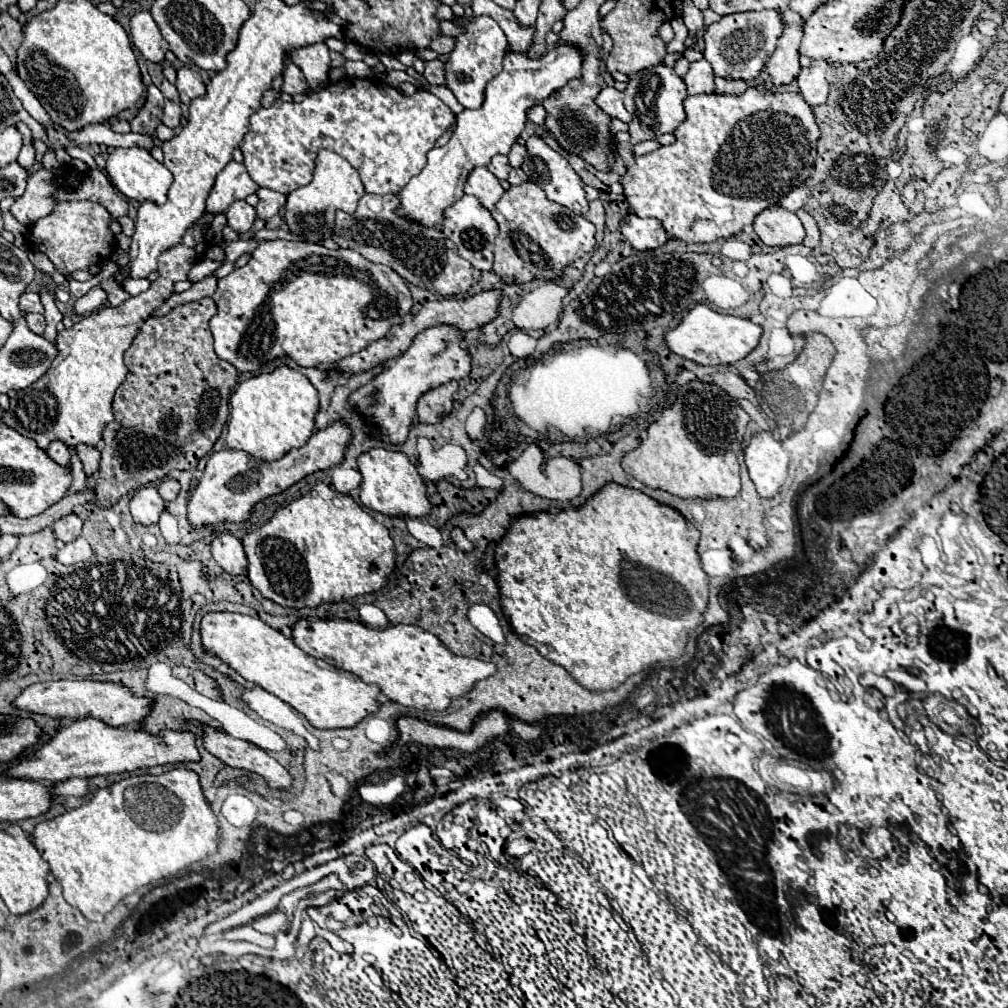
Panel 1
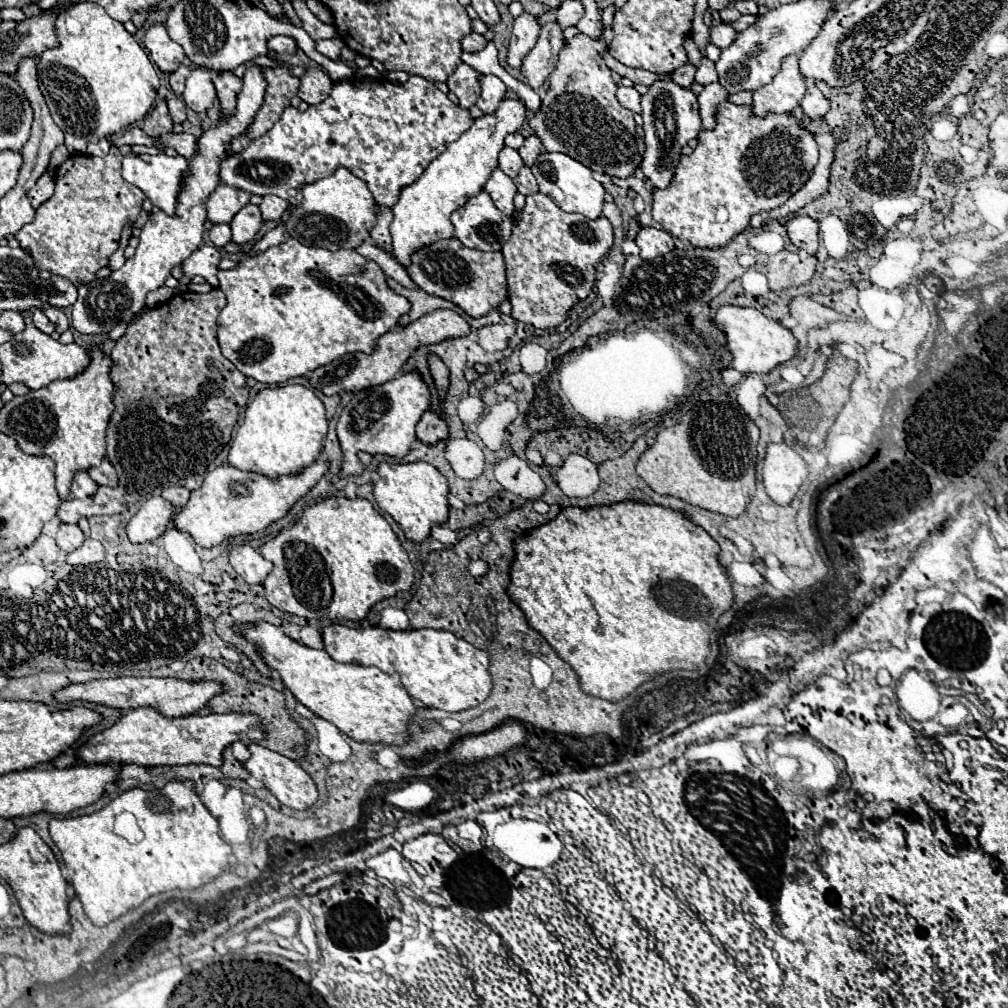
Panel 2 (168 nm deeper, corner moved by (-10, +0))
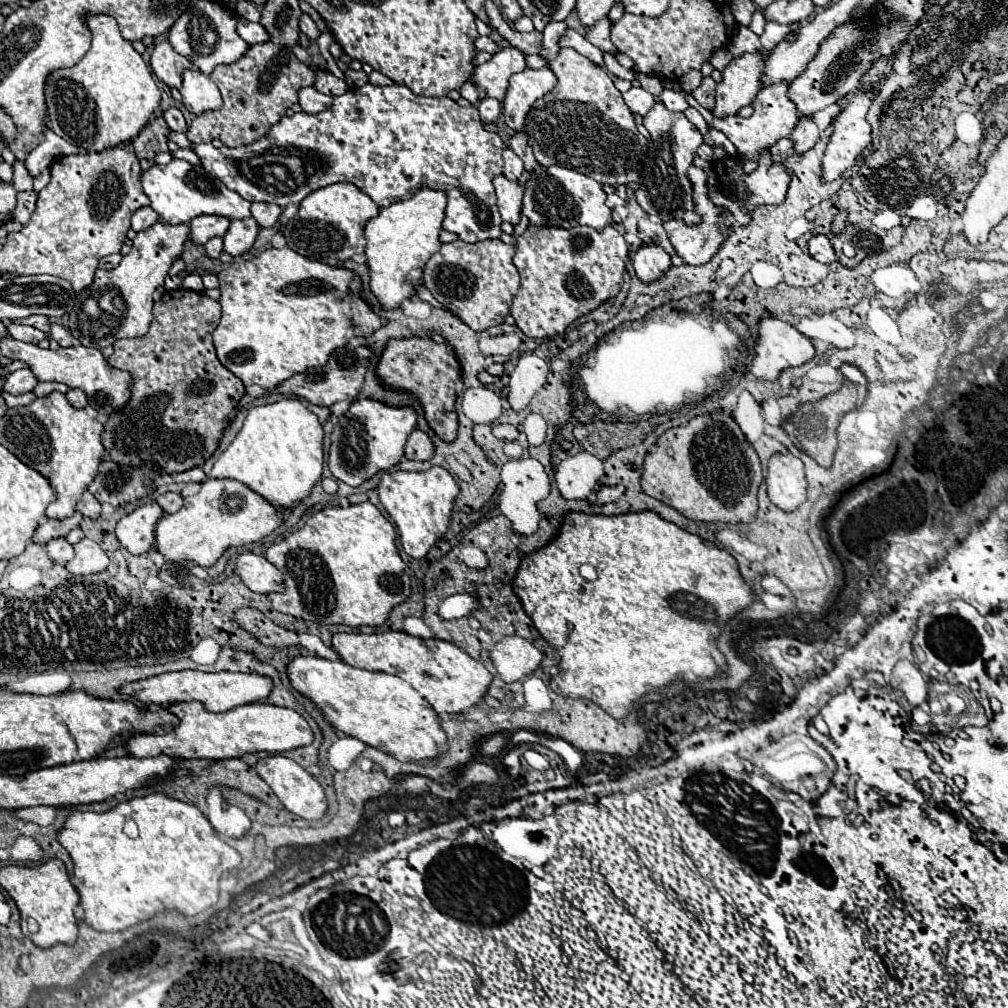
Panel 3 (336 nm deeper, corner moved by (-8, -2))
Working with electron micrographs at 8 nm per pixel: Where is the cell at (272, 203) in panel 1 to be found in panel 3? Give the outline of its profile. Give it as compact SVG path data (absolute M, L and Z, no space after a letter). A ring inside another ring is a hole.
M254 202L252 204L252 216L262 228L276 226L276 222L280 220L280 214L282 214L282 210L274 204L268 204L268 202Z

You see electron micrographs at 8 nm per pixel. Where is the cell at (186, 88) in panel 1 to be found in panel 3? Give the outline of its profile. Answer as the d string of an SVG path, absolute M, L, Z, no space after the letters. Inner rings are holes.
M190 68L182 76L184 82L180 94L182 94L182 104L188 108L188 112L204 114L208 110L218 110L222 106L220 92L206 74L202 74L196 68Z

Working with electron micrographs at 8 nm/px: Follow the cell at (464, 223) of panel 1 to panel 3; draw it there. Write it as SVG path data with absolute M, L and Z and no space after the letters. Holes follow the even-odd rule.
M364 84L360 88L352 88L348 90L346 94L342 96L334 96L334 104L320 112L320 114L306 114L306 112L298 112L294 114L292 118L290 116L282 116L282 120L278 124L272 126L272 130L260 138L258 142L252 142L248 146L240 146L240 148L214 148L212 144L194 144L194 152L200 156L202 160L202 166L206 166L206 170L210 170L210 174L214 174L216 178L220 178L226 186L230 186L230 190L236 190L238 194L242 194L242 198L250 200L250 202L274 202L282 208L282 226L286 224L286 220L290 220L296 212L298 212L298 204L314 190L322 188L322 186L330 186L330 184L338 184L338 182L348 182L348 184L354 184L358 190L362 190L364 194L368 194L380 208L382 206L390 206L398 200L406 200L410 196L414 196L418 190L422 188L432 188L432 190L440 190L446 194L448 198L448 206L446 206L446 216L444 216L444 222L442 222L442 228L444 230L450 230L454 234L460 236L460 240L464 242L480 242L480 240L486 240L486 238L500 238L502 230L500 230L500 224L502 224L502 218L500 218L500 212L496 208L496 194L494 194L494 186L492 186L492 180L494 176L502 174L502 152L504 152L506 144L504 140L496 134L496 132L490 132L482 126L480 122L480 116L478 116L478 110L474 106L468 106L468 108L462 108L458 106L452 98L426 98L426 96L416 96L412 94L406 86L372 86L372 84Z

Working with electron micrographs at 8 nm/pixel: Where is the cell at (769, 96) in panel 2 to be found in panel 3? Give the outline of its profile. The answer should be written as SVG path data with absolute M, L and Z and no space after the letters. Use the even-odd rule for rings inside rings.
M782 84L768 86L768 88L760 90L760 94L752 102L754 114L750 118L742 118L742 116L713 118L711 111L700 106L691 93L687 94L686 99L690 106L695 107L704 116L704 119L714 130L720 130L722 134L726 134L726 138L736 146L736 158L742 160L744 174L754 172L758 168L758 160L762 158L764 150L774 146L780 138L788 136L790 130L794 130L794 126L798 124L798 112L794 110L794 102L790 102L790 98L788 98L788 86L782 86Z

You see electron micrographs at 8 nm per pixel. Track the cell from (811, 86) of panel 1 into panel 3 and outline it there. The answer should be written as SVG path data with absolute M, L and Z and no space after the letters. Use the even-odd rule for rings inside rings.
M802 118L796 124L796 128L790 132L788 138L794 142L794 152L796 154L804 154L818 142L820 132L818 132L818 128L816 128L812 118Z

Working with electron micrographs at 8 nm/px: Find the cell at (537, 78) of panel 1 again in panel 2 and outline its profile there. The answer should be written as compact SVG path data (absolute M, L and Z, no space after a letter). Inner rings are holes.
M504 98L494 114L476 118L456 142L446 144L444 152L428 164L428 168L414 184L402 190L400 200L392 206L394 220L390 224L392 254L402 266L410 264L410 254L416 248L454 236L450 214L462 208L472 196L478 196L484 180L488 180L492 170L498 166L498 152L504 148L504 138L512 132L518 132L524 120L524 102L518 98Z

